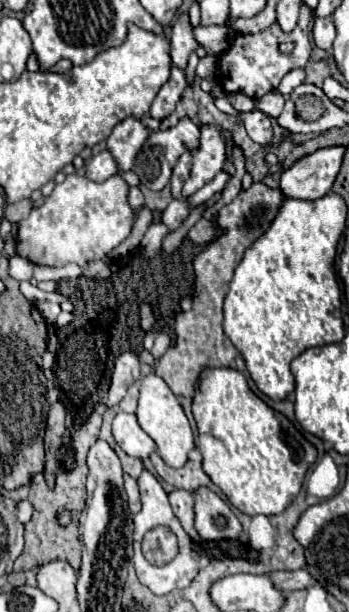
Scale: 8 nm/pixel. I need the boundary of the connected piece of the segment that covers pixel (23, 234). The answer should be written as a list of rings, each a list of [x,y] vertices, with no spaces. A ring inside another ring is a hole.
[[[79,174],[67,176],[65,182],[57,184],[51,196],[45,198],[43,206],[35,208],[25,220],[21,220],[21,230],[17,232],[17,254],[31,260],[33,264],[43,264],[43,266],[65,266],[65,262],[83,266],[89,260],[107,256],[131,234],[135,222],[135,212],[127,202],[127,194],[129,194],[129,184],[121,178],[121,174],[115,174],[99,184]]]

